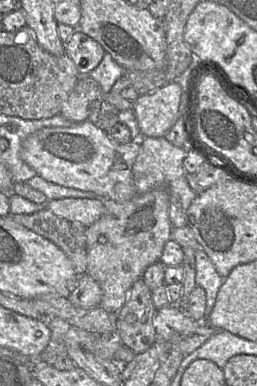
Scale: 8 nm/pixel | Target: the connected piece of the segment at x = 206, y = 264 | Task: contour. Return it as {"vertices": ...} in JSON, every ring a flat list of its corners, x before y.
{"vertices":[[200,246,195,249,195,282,201,286,206,295,205,320,211,313,224,278,216,271,213,263]]}

